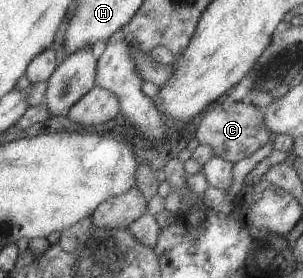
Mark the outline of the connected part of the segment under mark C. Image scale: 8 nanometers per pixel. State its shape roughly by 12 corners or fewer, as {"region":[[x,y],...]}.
{"region":[[229,101],[202,116],[195,137],[235,164],[264,147],[261,108]]}

